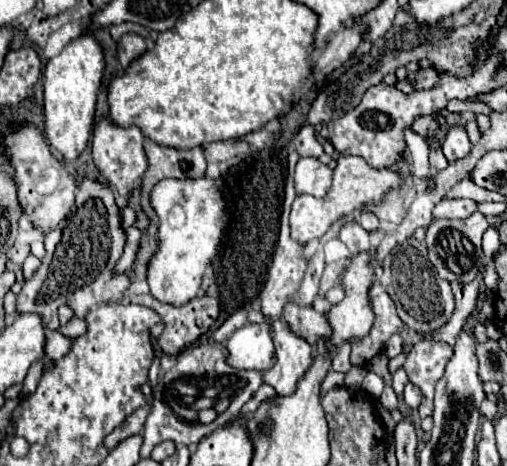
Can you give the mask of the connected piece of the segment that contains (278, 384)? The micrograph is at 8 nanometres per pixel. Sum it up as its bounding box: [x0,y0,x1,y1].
[248,311,312,395]

